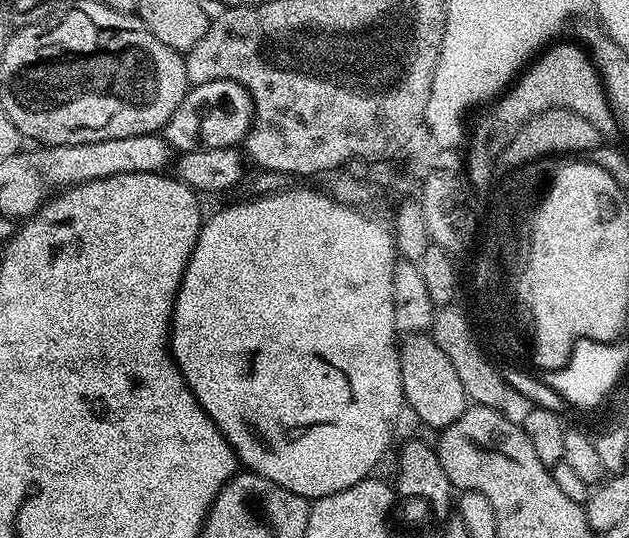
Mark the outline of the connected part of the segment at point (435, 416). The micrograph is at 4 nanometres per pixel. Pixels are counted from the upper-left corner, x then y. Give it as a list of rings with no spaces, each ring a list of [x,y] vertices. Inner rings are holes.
[[[413,333],[409,339],[400,344],[401,376],[403,377],[403,393],[408,410],[413,410],[420,422],[431,425],[435,429],[451,426],[459,417],[463,417],[467,406],[467,396],[463,389],[463,381],[455,373],[455,365],[451,365],[447,353],[439,349],[439,345],[425,333]]]

